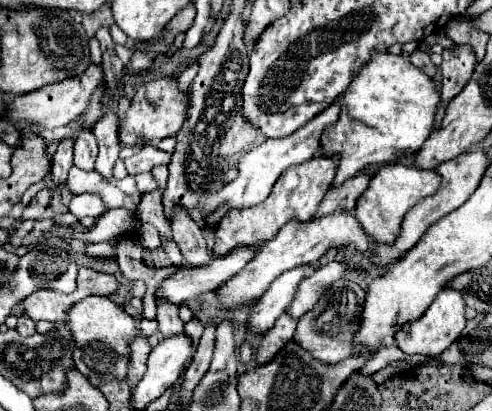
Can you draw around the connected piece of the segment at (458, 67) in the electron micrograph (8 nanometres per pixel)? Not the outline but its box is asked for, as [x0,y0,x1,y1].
[440,44,476,102]

